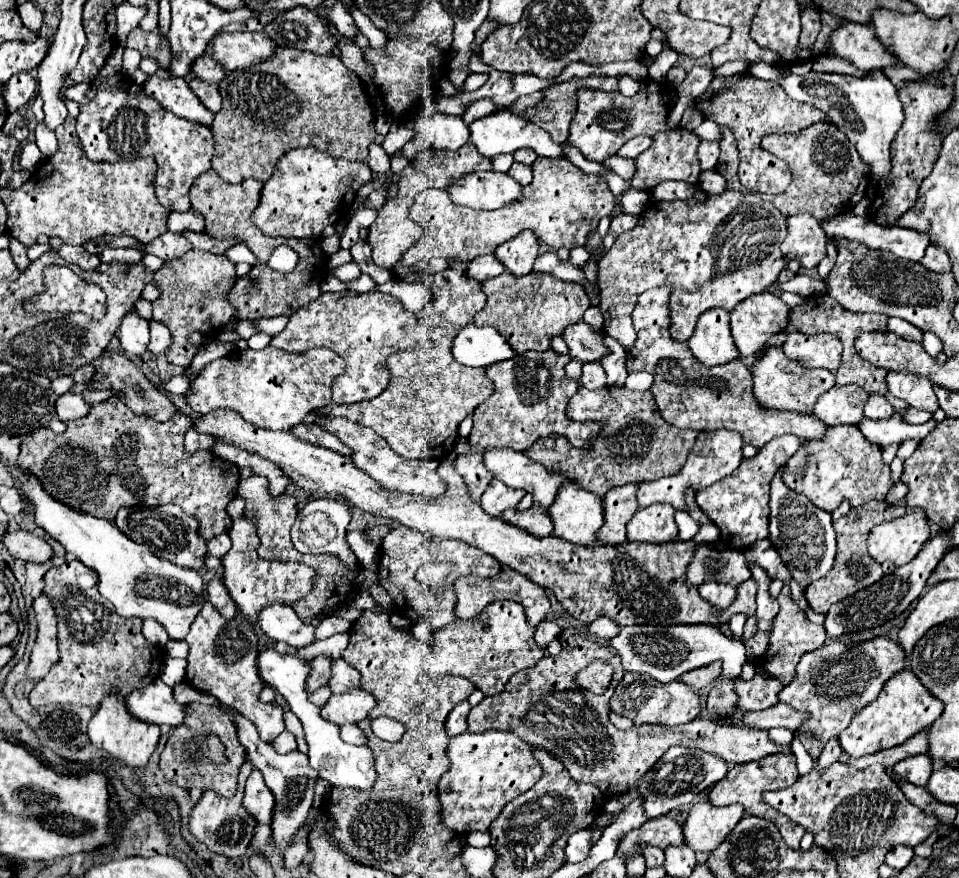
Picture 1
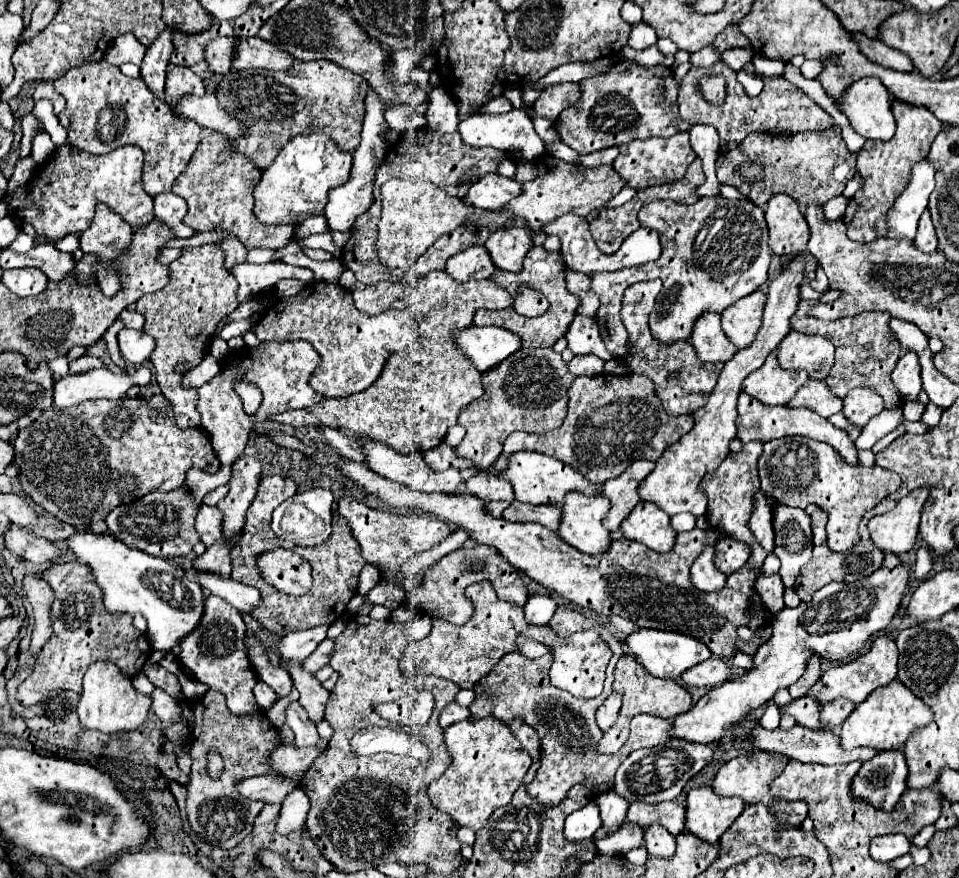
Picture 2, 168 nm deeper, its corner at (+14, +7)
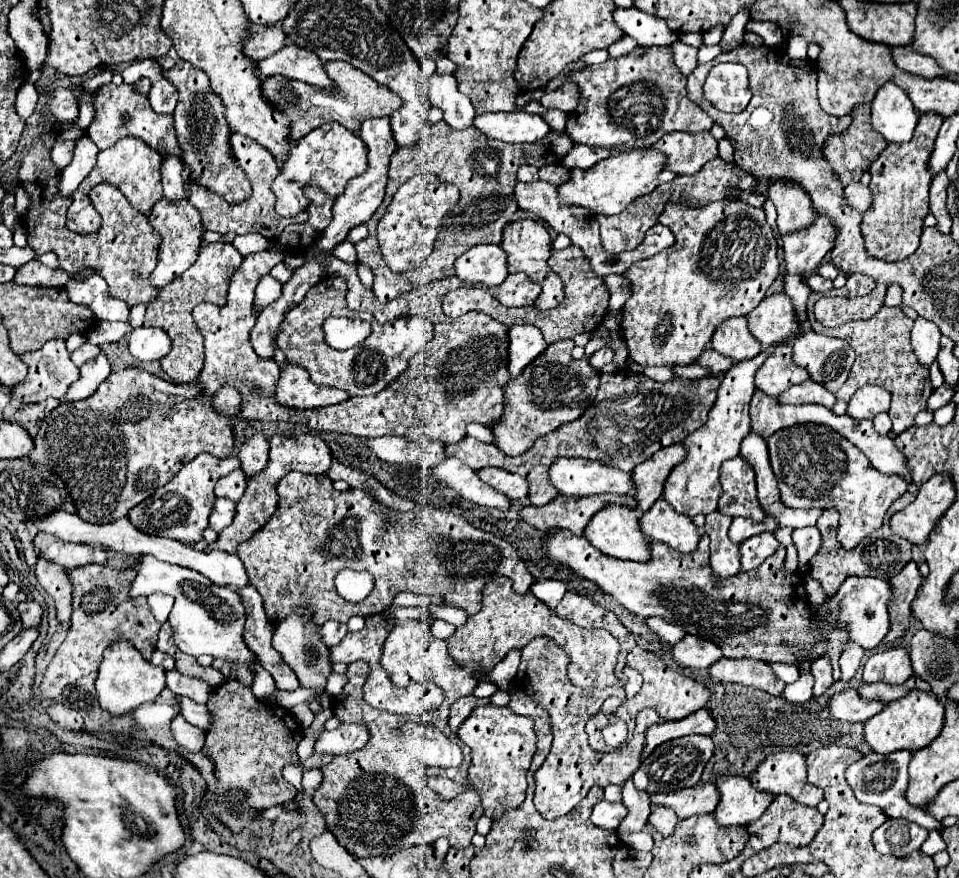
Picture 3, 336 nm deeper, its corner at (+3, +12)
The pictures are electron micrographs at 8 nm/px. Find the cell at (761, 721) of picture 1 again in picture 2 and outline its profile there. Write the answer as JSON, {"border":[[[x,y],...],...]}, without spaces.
{"border":[[[810,695],[792,701],[788,707],[784,707],[784,711],[790,713],[790,715],[794,715],[796,721],[798,721],[798,725],[802,725],[802,727],[808,727],[808,729],[820,729],[822,727],[822,723],[820,723],[820,711],[822,711],[822,707]]]}

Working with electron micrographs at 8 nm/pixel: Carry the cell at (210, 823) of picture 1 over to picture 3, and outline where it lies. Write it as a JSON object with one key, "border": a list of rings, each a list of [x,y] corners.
{"border":[[[235,680],[215,688],[207,708],[213,724],[209,726],[205,746],[215,766],[215,792],[209,796],[207,808],[221,824],[237,834],[251,826],[259,812],[295,798],[297,790],[283,778],[281,770],[285,764],[299,762],[297,744],[303,730],[293,712],[271,702],[259,702],[249,688]]]}

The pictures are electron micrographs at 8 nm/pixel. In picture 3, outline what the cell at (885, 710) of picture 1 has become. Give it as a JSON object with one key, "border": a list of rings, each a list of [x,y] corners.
{"border":[[[913,688],[907,696],[885,704],[885,708],[877,716],[869,718],[865,722],[863,736],[865,742],[879,754],[891,754],[897,750],[917,752],[929,746],[939,736],[941,728],[943,728],[943,706],[939,704],[939,700],[929,692]]]}

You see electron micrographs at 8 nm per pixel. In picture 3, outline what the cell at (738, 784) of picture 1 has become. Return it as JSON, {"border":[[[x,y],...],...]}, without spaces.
{"border":[[[777,752],[767,756],[749,776],[753,788],[769,794],[787,794],[799,804],[817,806],[823,792],[805,780],[805,758],[797,752]]]}

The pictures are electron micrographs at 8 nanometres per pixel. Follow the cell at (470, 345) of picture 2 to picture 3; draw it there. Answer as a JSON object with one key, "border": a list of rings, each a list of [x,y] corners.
{"border":[[[531,324],[509,326],[507,336],[509,336],[507,370],[515,378],[535,356],[539,356],[547,348],[547,344],[541,336],[541,330]]]}

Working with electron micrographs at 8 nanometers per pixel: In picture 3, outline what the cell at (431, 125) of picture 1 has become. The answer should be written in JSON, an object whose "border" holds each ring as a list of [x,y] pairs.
{"border":[[[433,74],[429,78],[427,98],[443,110],[443,120],[451,128],[469,128],[475,118],[475,108],[469,96],[461,94],[453,74]]]}

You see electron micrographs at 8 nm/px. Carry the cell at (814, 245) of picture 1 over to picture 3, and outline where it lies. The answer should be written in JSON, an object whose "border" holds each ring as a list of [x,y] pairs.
{"border":[[[771,184],[769,198],[777,208],[777,228],[781,236],[805,230],[817,218],[809,194],[799,184]]]}

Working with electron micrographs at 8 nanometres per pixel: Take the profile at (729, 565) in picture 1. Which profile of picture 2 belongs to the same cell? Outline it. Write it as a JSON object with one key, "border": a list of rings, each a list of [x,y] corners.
{"border":[[[724,537],[716,543],[716,567],[724,573],[724,575],[732,575],[734,571],[738,571],[740,567],[744,567],[748,563],[752,555],[750,545],[734,541],[730,537]]]}

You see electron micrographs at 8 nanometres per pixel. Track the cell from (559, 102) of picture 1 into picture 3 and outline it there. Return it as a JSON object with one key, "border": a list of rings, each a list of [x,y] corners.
{"border":[[[567,82],[559,90],[549,92],[549,94],[543,94],[539,102],[545,108],[557,108],[557,110],[563,110],[563,112],[569,114],[569,112],[573,112],[577,108],[579,96],[581,96],[581,92],[577,90],[577,86],[573,82]]]}

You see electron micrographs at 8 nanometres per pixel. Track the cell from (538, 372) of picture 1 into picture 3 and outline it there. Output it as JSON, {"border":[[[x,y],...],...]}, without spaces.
{"border":[[[559,340],[547,346],[545,352],[541,352],[541,356],[537,356],[537,360],[533,360],[525,372],[521,372],[521,376],[505,384],[503,416],[497,420],[497,424],[489,426],[495,438],[493,444],[501,452],[509,456],[523,454],[539,436],[559,428],[565,422],[577,420],[593,402],[599,386],[599,372],[591,368],[587,358],[575,360],[571,356],[571,348],[573,340]]]}

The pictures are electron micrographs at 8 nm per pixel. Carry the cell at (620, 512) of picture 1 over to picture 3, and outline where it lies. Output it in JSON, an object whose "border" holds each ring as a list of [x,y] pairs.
{"border":[[[673,444],[669,448],[661,448],[661,452],[655,452],[653,458],[641,462],[631,472],[635,484],[633,500],[637,500],[639,514],[647,512],[655,504],[655,500],[659,500],[665,478],[669,476],[671,468],[679,464],[683,458],[685,458],[683,444]]]}

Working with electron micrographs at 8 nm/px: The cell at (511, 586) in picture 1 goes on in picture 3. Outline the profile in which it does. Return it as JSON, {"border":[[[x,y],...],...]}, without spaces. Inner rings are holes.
{"border":[[[289,472],[287,476],[283,476],[279,480],[277,494],[279,502],[275,514],[261,530],[239,544],[237,550],[237,556],[245,564],[251,584],[263,596],[267,618],[273,624],[279,624],[285,616],[295,614],[295,610],[299,608],[311,608],[311,620],[317,626],[325,624],[327,620],[347,622],[351,616],[367,618],[371,614],[385,612],[385,608],[393,604],[395,594],[401,590],[427,594],[433,604],[461,608],[469,616],[473,616],[481,608],[483,584],[497,578],[499,574],[513,580],[513,590],[517,594],[527,594],[535,582],[535,578],[529,574],[523,560],[519,558],[517,550],[509,542],[471,526],[465,518],[451,512],[433,506],[423,506],[419,512],[407,514],[389,512],[385,506],[377,504],[377,500],[365,490],[337,492],[327,476],[313,476],[303,472]],[[343,568],[365,570],[373,574],[375,588],[363,602],[347,602],[335,590],[335,576]]]}

